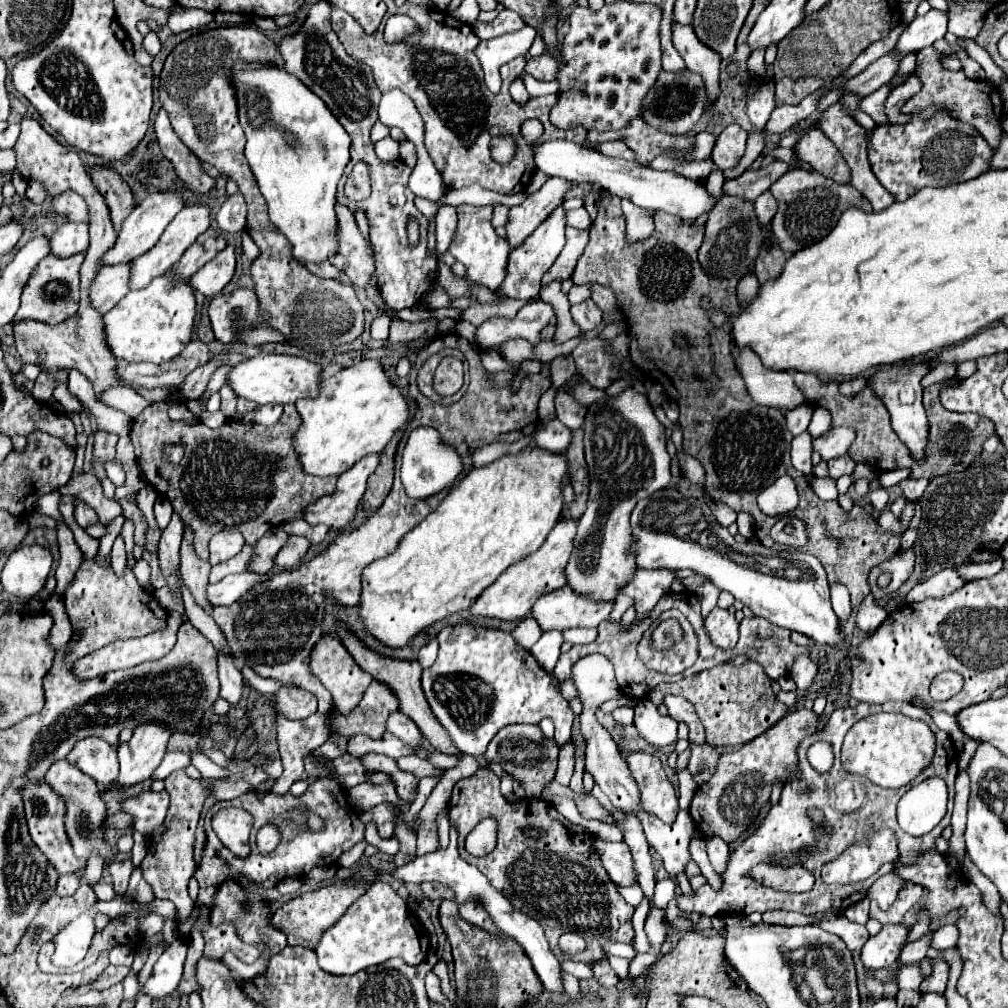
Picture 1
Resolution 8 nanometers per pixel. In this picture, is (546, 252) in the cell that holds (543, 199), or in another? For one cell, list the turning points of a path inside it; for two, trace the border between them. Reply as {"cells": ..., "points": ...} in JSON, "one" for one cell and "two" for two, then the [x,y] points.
{"cells":"two","points":[[512,248],[517,248],[524,244],[525,239],[549,215],[552,215],[553,211],[563,206]]}

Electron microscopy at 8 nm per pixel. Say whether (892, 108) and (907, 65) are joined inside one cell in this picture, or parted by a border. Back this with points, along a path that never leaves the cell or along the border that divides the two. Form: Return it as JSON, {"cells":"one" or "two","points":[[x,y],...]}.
{"cells":"two","points":[[894,86],[899,86],[910,74],[915,73]]}

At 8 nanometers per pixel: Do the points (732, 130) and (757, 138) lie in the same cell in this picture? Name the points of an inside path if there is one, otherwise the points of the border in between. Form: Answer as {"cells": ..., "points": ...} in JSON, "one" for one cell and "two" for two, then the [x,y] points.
{"cells":"two","points":[[724,172],[734,169],[741,162],[741,159],[743,158],[743,155],[746,151],[746,142],[748,139],[748,134]]}

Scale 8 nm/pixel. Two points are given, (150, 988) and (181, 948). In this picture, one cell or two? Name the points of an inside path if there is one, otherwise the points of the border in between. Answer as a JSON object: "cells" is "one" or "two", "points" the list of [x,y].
{"cells":"one","points":[[164,980]]}

